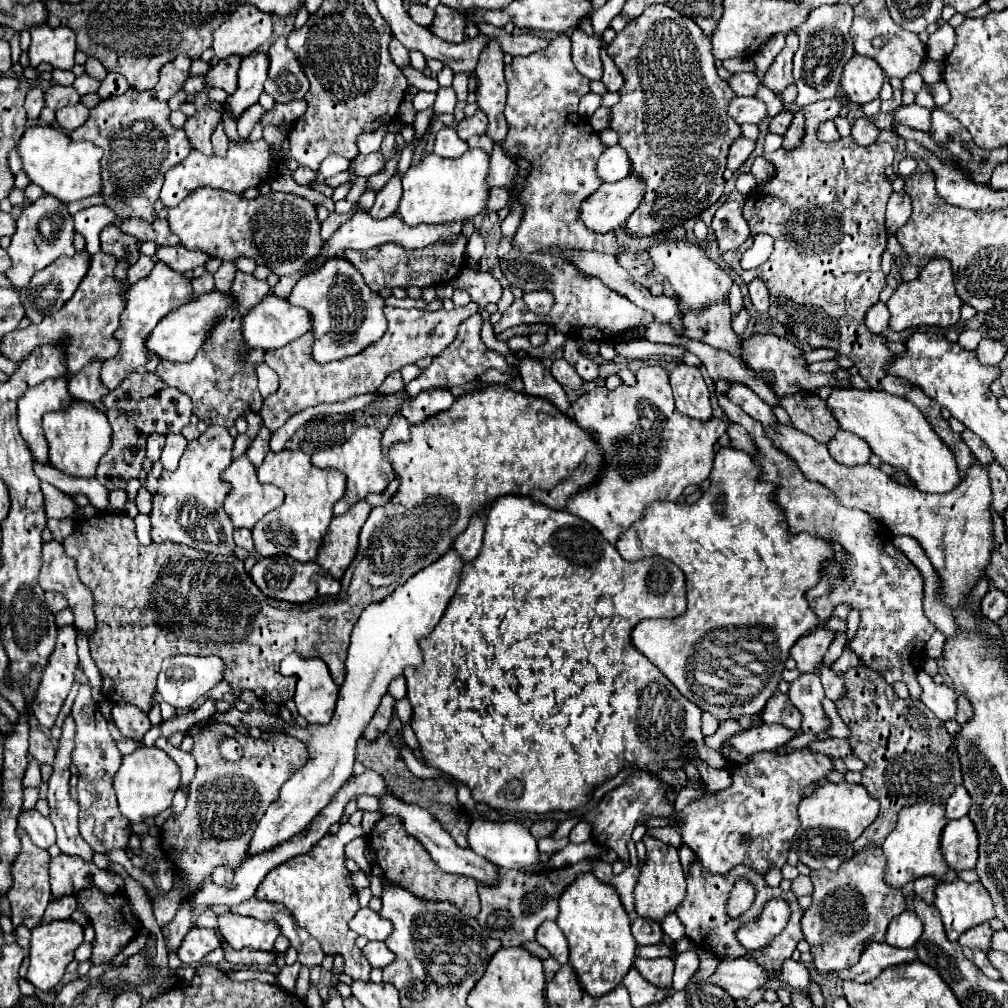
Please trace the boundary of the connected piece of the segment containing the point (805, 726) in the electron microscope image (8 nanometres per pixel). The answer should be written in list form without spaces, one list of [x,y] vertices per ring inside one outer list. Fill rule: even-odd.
[[[802,674],[798,680],[794,680],[790,684],[790,692],[788,692],[790,700],[796,700],[798,710],[802,712],[804,720],[802,720],[802,732],[814,732],[820,734],[824,730],[830,730],[832,722],[828,718],[828,728],[824,728],[824,708],[822,702],[824,700],[824,688],[818,680],[816,674]]]

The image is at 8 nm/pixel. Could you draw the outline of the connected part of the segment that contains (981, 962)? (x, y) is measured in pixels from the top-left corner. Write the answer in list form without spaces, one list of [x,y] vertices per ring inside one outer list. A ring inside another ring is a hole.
[[[964,948],[964,954],[966,954],[966,958],[968,958],[968,960],[972,960],[976,966],[980,966],[980,970],[982,970],[988,978],[994,978],[994,980],[998,980],[998,978],[1000,978],[998,970],[994,970],[994,966],[990,964],[990,960],[988,960],[988,952],[986,952],[986,950]]]

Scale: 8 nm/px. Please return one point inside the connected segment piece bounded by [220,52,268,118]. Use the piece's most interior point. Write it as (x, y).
(252, 75)

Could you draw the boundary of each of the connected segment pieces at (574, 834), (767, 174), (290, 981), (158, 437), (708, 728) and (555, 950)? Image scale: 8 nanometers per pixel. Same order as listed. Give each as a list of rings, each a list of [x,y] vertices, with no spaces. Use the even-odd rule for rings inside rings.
[[[586,821],[579,822],[570,832],[571,843],[583,843],[591,838],[591,828]]]
[[[758,156],[756,160],[754,160],[754,164],[752,164],[752,176],[756,178],[756,182],[758,184],[764,184],[764,182],[768,182],[770,178],[774,178],[774,166],[766,160],[766,158],[762,158],[762,156]]]
[[[292,964],[292,966],[284,966],[278,974],[278,986],[288,990],[288,992],[294,992],[294,982],[296,982],[296,976],[300,972],[300,964]]]
[[[150,434],[148,436],[148,446],[146,446],[146,456],[156,462],[160,460],[160,454],[162,454],[162,448],[164,448],[164,436],[162,434]]]
[[[702,712],[702,734],[712,736],[716,730],[718,730],[718,720],[708,712]]]
[[[554,920],[544,922],[538,930],[536,930],[536,942],[542,944],[544,948],[550,950],[550,954],[560,962],[566,964],[568,962],[568,940],[564,938],[562,930],[558,928],[558,924]]]

